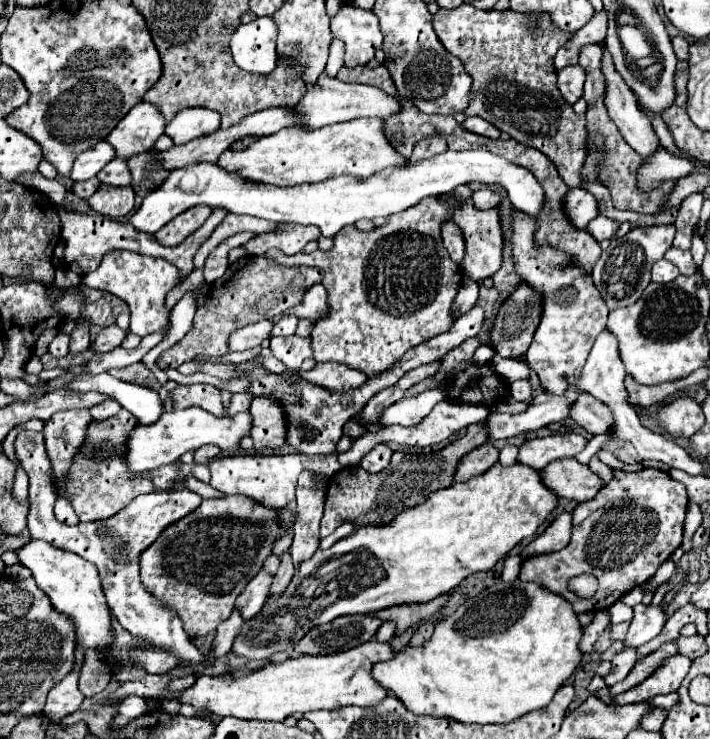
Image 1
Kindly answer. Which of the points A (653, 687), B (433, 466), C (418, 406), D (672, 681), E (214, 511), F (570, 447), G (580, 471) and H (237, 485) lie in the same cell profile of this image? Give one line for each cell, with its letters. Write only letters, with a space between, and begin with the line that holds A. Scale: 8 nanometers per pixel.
A D
B
C
E
F
G
H

